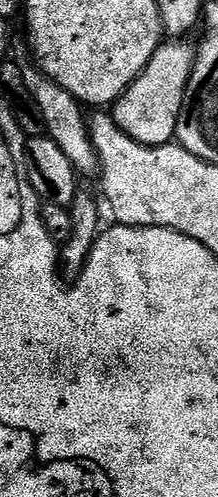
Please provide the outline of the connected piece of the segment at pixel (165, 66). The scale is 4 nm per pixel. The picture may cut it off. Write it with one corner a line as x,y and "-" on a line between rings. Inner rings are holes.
186,40
163,41
162,45
152,56
152,60
148,60
144,72
140,72
138,79
118,97
117,102
113,103
114,123
125,134
132,136
132,140
136,140
145,146
165,146
175,141
178,133
180,112
182,111
188,80
192,76
192,68
196,57
195,47
193,45
189,46
187,42

